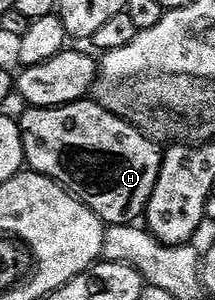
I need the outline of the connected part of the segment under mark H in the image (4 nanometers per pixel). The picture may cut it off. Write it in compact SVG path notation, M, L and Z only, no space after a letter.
M93 99L74 101L68 105L58 105L56 109L27 107L23 116L18 120L18 123L19 130L23 133L23 156L26 164L30 166L34 172L39 173L41 176L47 176L49 179L56 181L57 184L63 186L68 192L74 194L75 197L79 198L79 200L86 204L88 208L93 210L106 226L129 225L138 222L140 218L146 214L147 204L153 195L153 187L157 183L159 169L163 165L163 153L161 152L160 146L152 141L150 137L146 137L136 125L130 125L125 119L121 119L117 115L105 111Z

